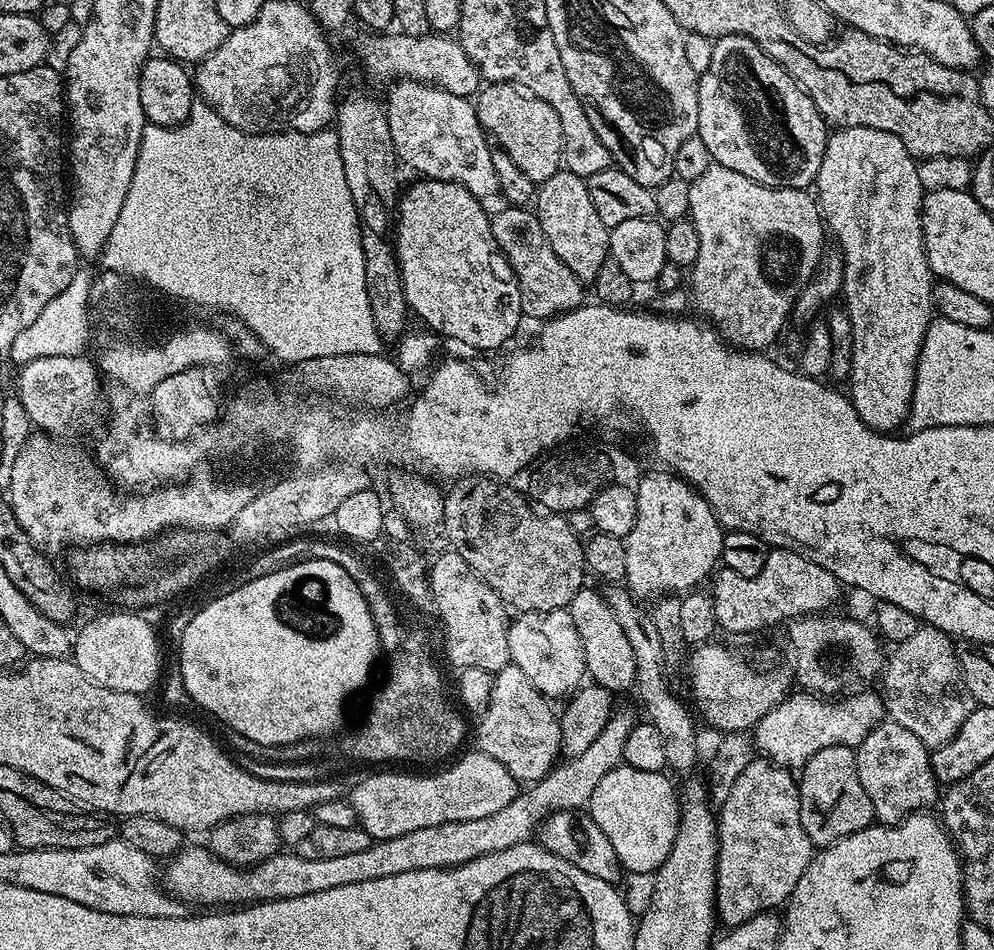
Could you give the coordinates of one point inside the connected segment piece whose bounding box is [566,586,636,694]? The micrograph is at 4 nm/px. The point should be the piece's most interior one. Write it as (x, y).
(609, 659)

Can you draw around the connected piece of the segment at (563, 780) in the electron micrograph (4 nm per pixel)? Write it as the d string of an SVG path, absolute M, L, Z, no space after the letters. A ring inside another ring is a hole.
M613 711L605 729L582 754L557 763L541 780L529 783L525 792L524 789L517 791L507 806L502 806L502 810L494 814L486 814L486 818L422 826L422 830L410 830L410 834L398 834L398 838L377 840L366 850L339 858L302 858L295 851L281 850L251 868L237 868L234 864L228 864L204 846L184 846L163 865L164 891L188 904L247 906L262 900L302 898L302 894L318 894L338 886L354 886L354 882L370 882L370 878L390 878L390 874L406 874L406 870L453 868L479 856L527 844L537 835L540 825L548 816L558 811L580 810L587 805L598 782L622 764L626 738L633 723L634 717L630 713Z

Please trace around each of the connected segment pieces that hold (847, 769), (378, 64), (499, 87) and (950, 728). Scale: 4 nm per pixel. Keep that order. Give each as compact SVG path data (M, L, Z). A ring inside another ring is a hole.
M826 746L826 750L818 750L814 758L810 758L799 769L798 783L800 785L800 817L806 834L813 845L827 846L854 834L858 830L869 827L874 820L874 806L870 802L870 794L866 794L862 781L858 778L856 753L846 746Z
M372 34L372 37L360 48L360 60L374 79L388 80L387 82L395 82L399 79L417 80L423 84L433 84L435 88L444 88L450 94L469 98L477 95L482 84L480 72L474 66L474 62L466 58L466 50L462 50L459 39L448 34L388 35L392 34Z
M488 84L479 89L475 97L476 117L480 127L501 148L526 178L542 185L546 178L562 168L562 122L553 108L546 106L542 98L530 94L520 84ZM496 139L496 140L495 140Z
M922 626L891 651L882 673L882 699L887 719L906 726L910 734L918 734L929 749L954 738L962 722L972 713L974 701L962 678L953 637L941 628Z

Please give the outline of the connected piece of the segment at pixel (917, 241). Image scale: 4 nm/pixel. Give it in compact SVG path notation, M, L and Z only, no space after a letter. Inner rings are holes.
M838 128L829 135L826 142L826 150L822 154L822 166L818 170L814 181L814 196L818 201L818 207L822 213L823 223L827 231L836 235L838 251L844 257L844 286L842 300L846 305L846 311L852 323L852 375L850 385L850 399L854 410L858 410L858 418L866 422L868 427L881 434L892 434L897 431L899 424L903 425L908 418L908 408L912 405L914 394L914 382L916 381L916 363L918 354L922 350L922 342L929 324L934 319L932 307L932 285L934 277L924 249L924 235L922 234L922 218L920 207L924 204L924 187L918 182L917 157L911 156L898 134L890 134L886 130L874 130L873 128Z

